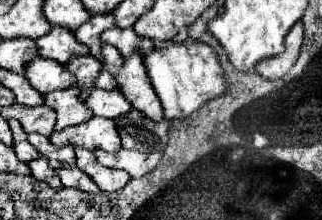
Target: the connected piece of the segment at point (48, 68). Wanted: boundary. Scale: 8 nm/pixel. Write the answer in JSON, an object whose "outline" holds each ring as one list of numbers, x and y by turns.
{"outline":[[32,60,26,68,26,76,42,94,76,86,76,80,68,72,68,68,62,64,54,64,54,60]]}

